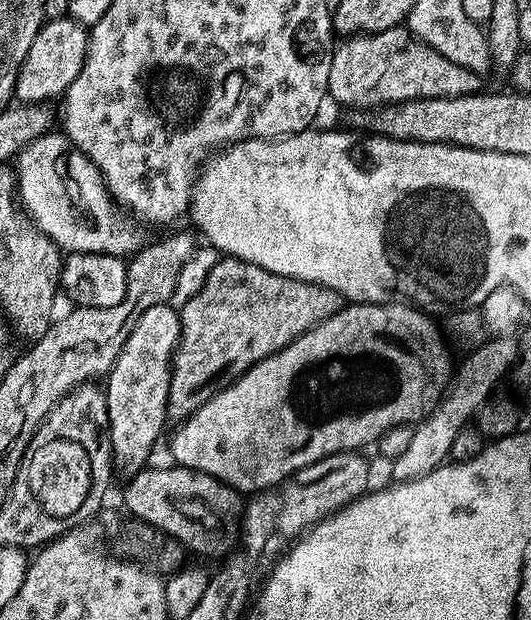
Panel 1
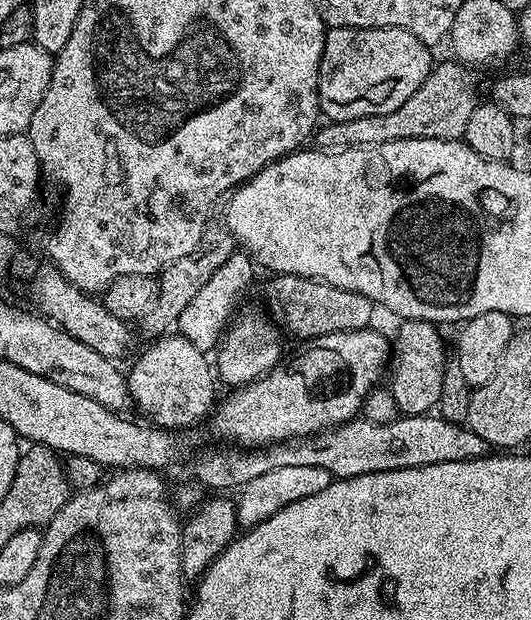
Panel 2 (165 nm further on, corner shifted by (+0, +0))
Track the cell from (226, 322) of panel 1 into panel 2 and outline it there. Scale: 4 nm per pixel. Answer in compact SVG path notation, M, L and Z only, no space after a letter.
M276 274L271 279L268 284L268 308L273 316L271 319L285 333L288 331L292 336L300 336L301 341L335 332L367 328L373 323L374 305L370 298L366 298L366 294L342 290L338 286L330 286L326 282L311 280L305 276Z

